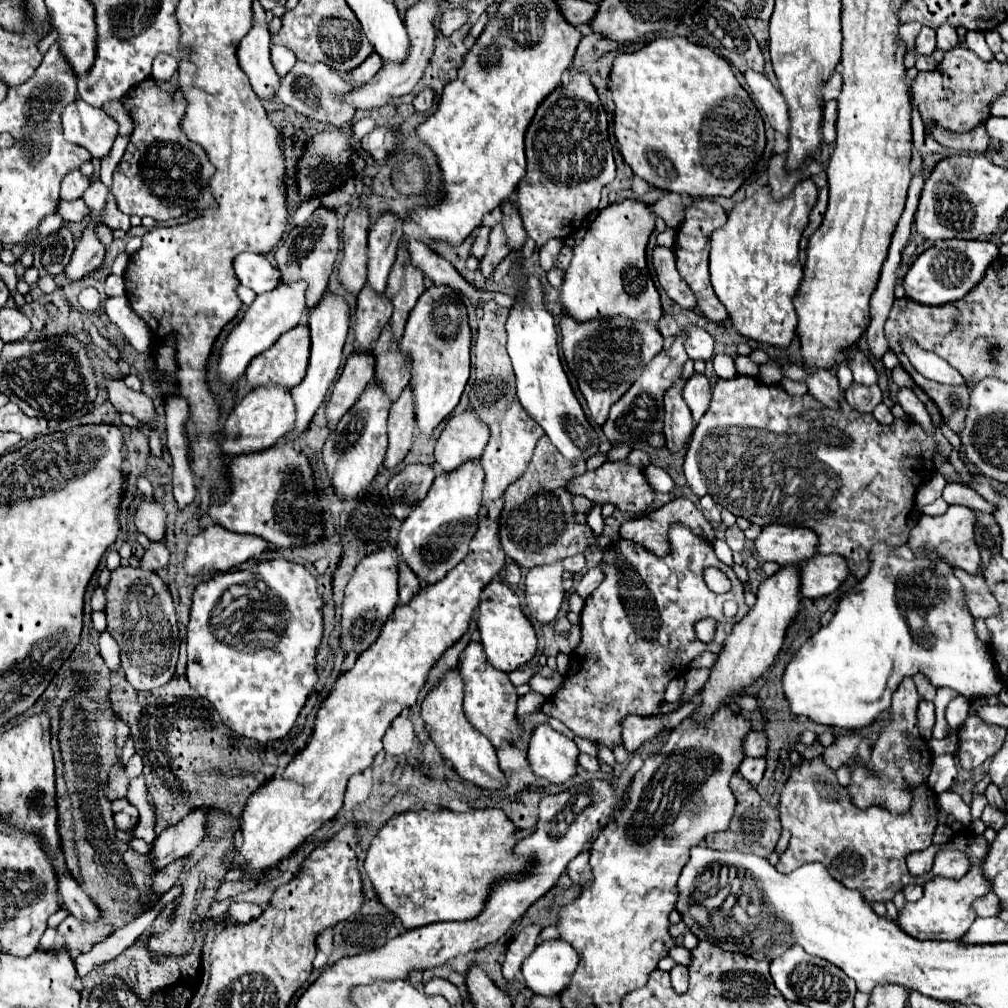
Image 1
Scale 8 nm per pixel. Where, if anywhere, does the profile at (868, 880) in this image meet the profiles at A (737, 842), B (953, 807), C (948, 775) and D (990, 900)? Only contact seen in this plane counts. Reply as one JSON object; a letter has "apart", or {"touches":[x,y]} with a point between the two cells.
{"A":{"touches":[779,818]},"B":{"touches":[936,802]},"C":{"touches":[931,788]},"D":"apart"}

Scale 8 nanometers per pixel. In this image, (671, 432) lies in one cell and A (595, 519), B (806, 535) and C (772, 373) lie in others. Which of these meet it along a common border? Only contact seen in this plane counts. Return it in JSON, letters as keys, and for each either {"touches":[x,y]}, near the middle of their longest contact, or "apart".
{"A":"apart","B":"apart","C":"apart"}

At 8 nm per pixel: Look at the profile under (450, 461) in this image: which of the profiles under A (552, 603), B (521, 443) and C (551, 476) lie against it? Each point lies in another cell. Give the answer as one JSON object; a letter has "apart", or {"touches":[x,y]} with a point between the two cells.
{"A":"apart","B":{"touches":[487,426]},"C":"apart"}

